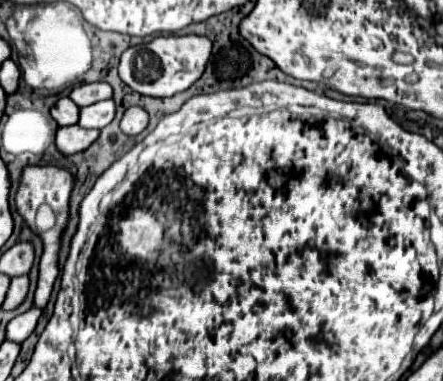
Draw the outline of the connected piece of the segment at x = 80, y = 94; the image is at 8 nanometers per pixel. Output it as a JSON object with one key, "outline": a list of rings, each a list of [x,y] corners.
{"outline":[[[93,82],[93,84],[79,84],[77,88],[71,90],[69,98],[77,104],[77,106],[89,106],[101,100],[107,100],[113,96],[113,88],[107,82]]]}

